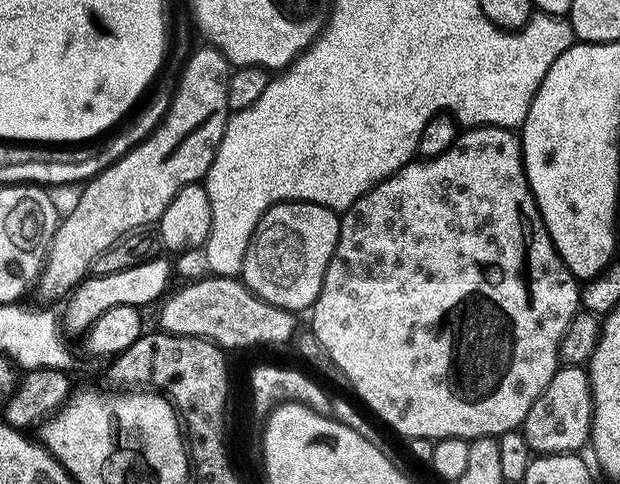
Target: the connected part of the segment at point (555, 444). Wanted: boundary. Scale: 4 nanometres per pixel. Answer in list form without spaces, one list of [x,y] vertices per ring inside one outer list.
[[[562,366],[554,374],[554,382],[546,386],[546,394],[534,402],[522,431],[536,456],[570,456],[589,447],[593,418],[592,379],[583,367]]]

